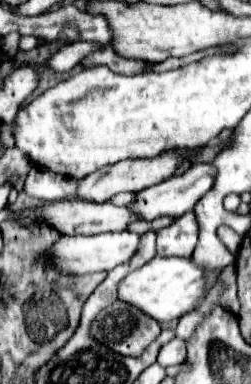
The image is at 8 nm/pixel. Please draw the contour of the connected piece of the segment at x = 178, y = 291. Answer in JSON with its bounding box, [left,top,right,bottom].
[117,256,205,324]

